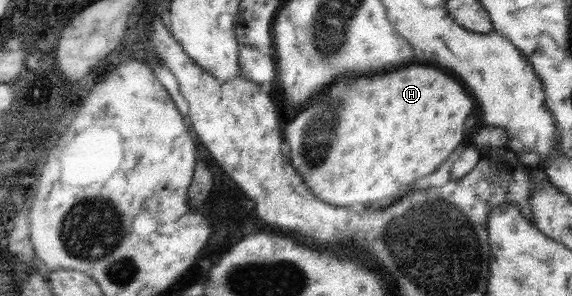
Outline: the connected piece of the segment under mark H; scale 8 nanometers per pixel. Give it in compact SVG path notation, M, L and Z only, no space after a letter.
M412 62L383 75L343 77L319 93L319 97L313 97L311 105L302 108L282 133L289 145L291 165L315 197L335 207L367 207L369 203L397 197L405 189L411 191L416 179L432 174L453 157L466 142L463 123L473 111L475 97L445 73L449 72Z

